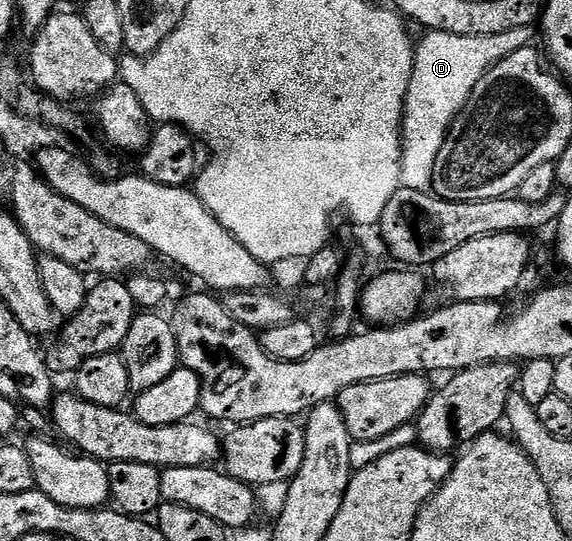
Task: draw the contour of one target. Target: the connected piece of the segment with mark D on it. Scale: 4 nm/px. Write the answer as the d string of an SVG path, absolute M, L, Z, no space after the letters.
M532 27L506 29L506 33L493 35L459 35L445 31L428 31L425 39L415 44L416 60L410 77L410 89L406 93L404 102L404 126L402 128L402 142L404 145L404 163L400 166L400 185L406 189L431 192L434 165L438 161L438 153L446 141L448 132L452 130L452 122L460 116L468 104L468 98L474 93L478 81L498 61L510 57L510 53L518 53L518 49L529 46L533 42Z

